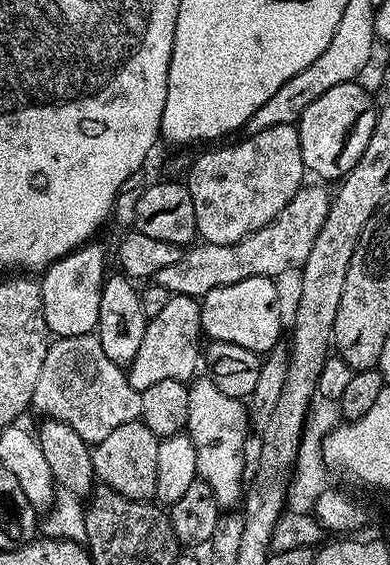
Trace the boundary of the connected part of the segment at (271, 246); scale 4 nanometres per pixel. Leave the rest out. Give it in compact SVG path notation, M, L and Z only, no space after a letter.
M310 184L299 188L297 194L293 194L289 206L285 206L285 210L273 218L273 222L261 226L261 230L253 230L253 234L232 244L196 243L188 247L183 257L173 262L173 266L157 270L154 283L165 286L165 290L176 296L201 298L217 286L233 286L233 282L245 282L245 278L258 276L280 278L286 272L294 273L302 269L305 258L309 258L309 250L313 250L313 241L321 231L321 226L325 226L332 202L329 192L327 194L325 189L318 188L323 186Z

